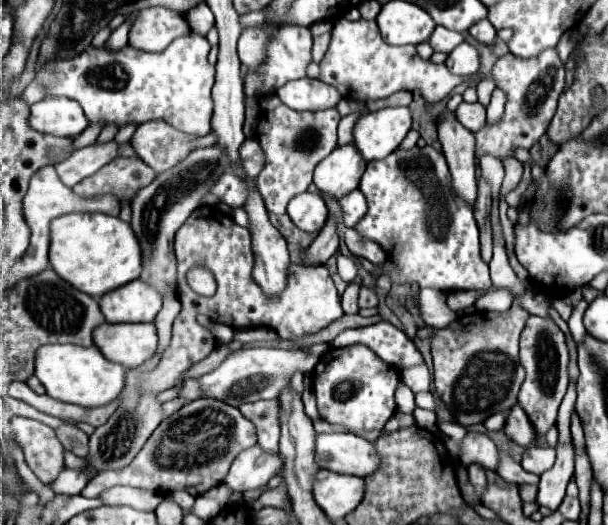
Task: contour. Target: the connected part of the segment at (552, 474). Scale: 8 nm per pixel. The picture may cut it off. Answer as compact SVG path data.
M559 447L555 465L541 475L537 503L541 507L557 509L565 497L565 489L571 477L573 477L573 447Z

